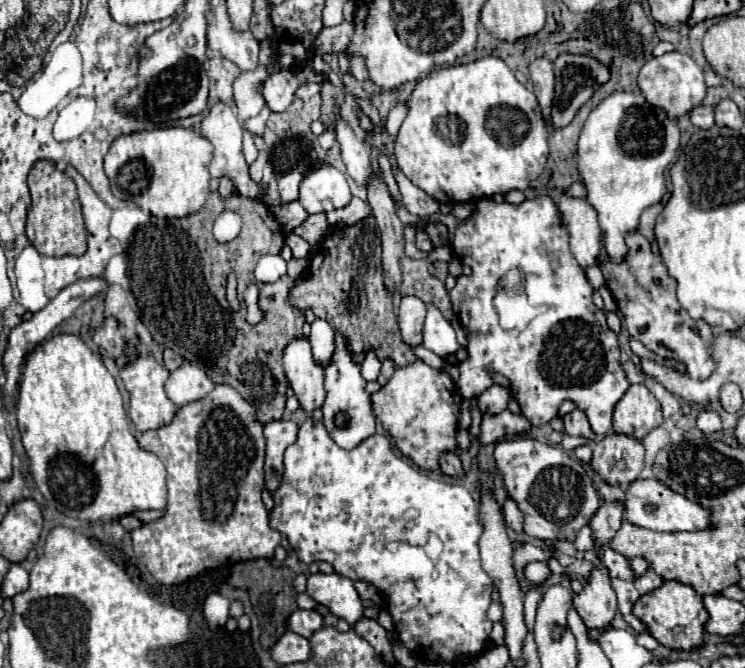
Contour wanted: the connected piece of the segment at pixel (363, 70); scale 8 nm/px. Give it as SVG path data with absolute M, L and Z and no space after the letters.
M353 55L353 59L351 59L351 73L353 73L353 77L359 79L359 81L369 79L369 75L367 75L367 67L365 67L361 55Z

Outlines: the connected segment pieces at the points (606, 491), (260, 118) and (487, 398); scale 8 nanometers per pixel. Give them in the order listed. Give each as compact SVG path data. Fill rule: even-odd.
M599 483L599 493L605 501L617 501L617 503L625 505L625 493L621 487L611 487L607 483Z
M267 103L263 105L263 109L261 109L261 113L257 115L257 117L251 117L251 119L247 119L245 123L243 123L243 129L251 135L251 137L257 137L257 135L263 135L263 129L265 129L265 121L267 121L267 117L271 115L271 109L267 107Z
M493 385L489 387L487 391L483 391L479 397L477 397L477 405L479 405L479 411L483 415L499 415L501 411L507 409L507 401L513 393L509 389L503 389L499 385Z

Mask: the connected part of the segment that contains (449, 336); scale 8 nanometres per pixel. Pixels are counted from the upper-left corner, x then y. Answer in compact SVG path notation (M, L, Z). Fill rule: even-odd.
M429 305L427 311L423 327L423 347L437 353L439 357L447 357L459 349L459 343L455 339L455 329L435 305Z

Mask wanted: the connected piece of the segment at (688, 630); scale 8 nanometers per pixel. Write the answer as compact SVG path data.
M665 581L659 589L643 595L635 603L635 615L649 627L649 633L669 649L677 651L693 651L703 645L705 623L709 621L709 613L703 607L703 597L691 587L679 581Z

